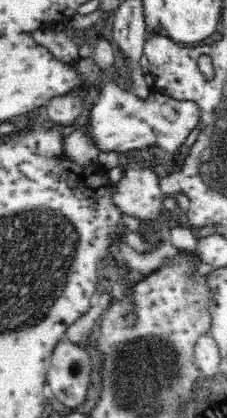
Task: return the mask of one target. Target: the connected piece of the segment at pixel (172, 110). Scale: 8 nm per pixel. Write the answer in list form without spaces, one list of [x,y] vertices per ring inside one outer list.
[[[100,74],[96,81],[103,82],[102,91],[93,107],[88,110],[88,121],[84,126],[86,137],[92,139],[99,153],[120,153],[148,146],[175,153],[184,146],[186,138],[201,123],[201,111],[194,101],[176,100],[158,90],[150,93],[147,99],[140,99],[134,93],[122,90],[112,79],[106,77]]]

